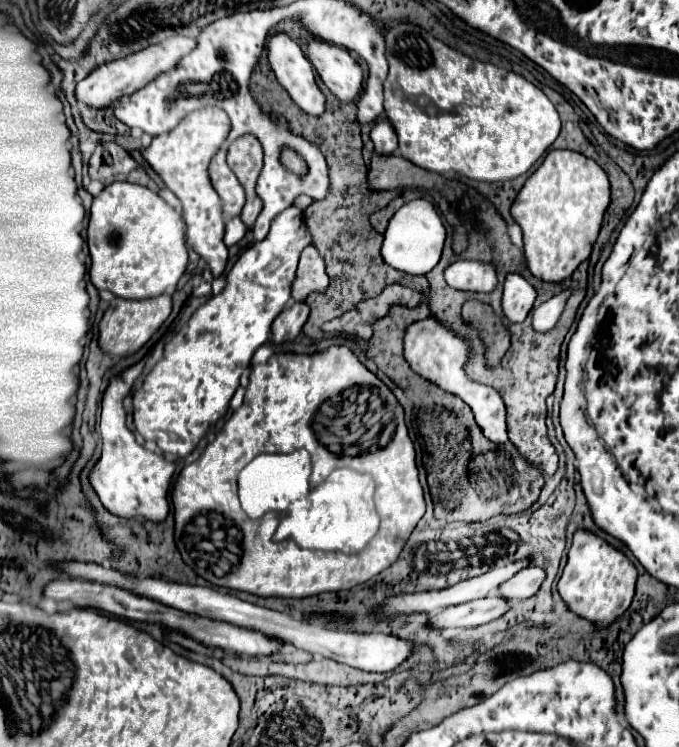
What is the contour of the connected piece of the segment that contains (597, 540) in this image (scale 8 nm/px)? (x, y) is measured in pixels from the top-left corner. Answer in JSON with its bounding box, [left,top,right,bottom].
[558,529,636,627]

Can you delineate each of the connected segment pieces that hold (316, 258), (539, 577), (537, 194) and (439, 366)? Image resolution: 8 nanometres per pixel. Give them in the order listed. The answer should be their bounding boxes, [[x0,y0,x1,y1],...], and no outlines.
[[291,249,328,302],[496,567,546,601],[512,149,610,283],[404,317,508,443]]

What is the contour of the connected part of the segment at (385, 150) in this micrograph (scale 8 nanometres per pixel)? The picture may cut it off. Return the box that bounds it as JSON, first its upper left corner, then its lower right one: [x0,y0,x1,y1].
[370,119,398,155]

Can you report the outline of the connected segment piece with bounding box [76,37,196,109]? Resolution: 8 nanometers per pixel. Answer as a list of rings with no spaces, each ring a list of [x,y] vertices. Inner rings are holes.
[[[168,37],[166,41],[150,45],[138,53],[132,53],[130,57],[100,65],[98,69],[94,69],[94,73],[90,73],[86,79],[82,79],[78,83],[76,97],[80,103],[84,103],[88,107],[104,109],[112,101],[120,99],[122,95],[134,93],[134,91],[142,89],[144,85],[148,85],[150,81],[154,81],[154,77],[170,71],[186,53],[190,53],[194,49],[194,45],[196,45],[196,39],[190,39],[190,37]]]

